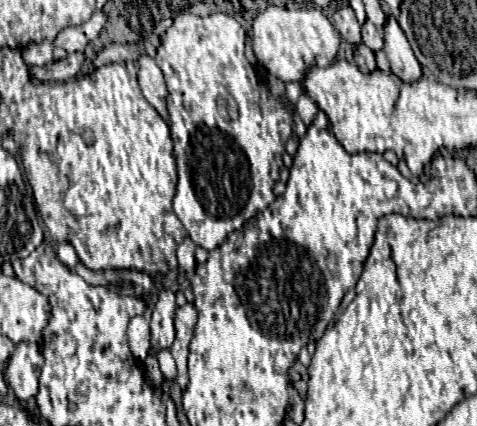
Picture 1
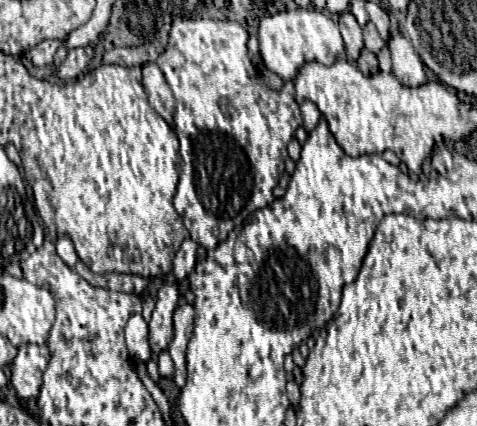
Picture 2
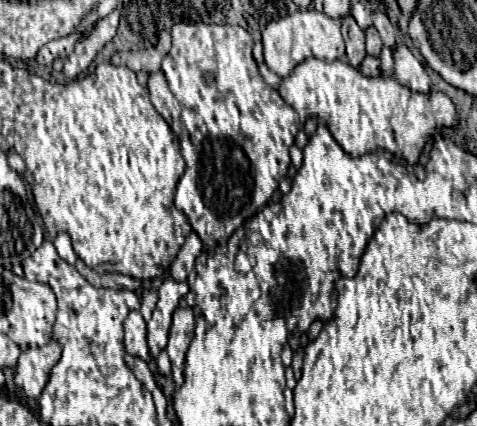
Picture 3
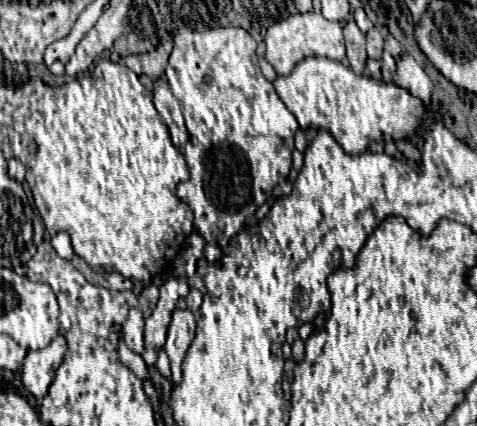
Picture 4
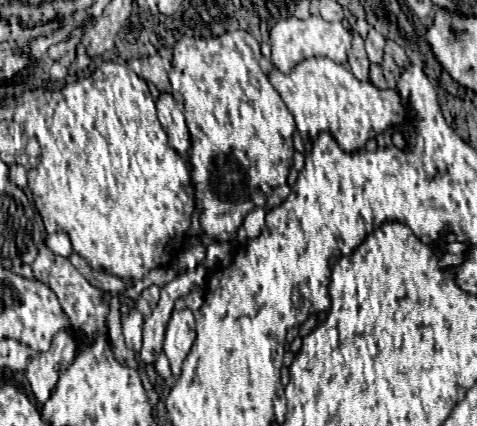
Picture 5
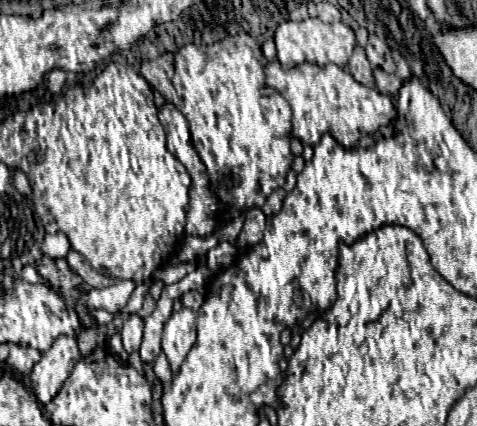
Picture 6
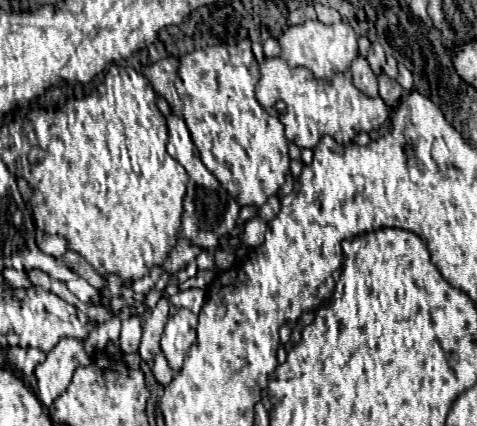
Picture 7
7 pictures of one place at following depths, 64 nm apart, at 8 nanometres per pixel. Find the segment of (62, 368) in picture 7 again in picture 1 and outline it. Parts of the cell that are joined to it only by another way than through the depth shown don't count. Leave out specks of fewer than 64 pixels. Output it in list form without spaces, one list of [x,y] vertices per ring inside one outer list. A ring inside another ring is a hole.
[[[28,342],[16,344],[16,350],[8,360],[6,378],[10,388],[16,392],[20,400],[36,396],[42,366],[44,366],[44,356],[38,344],[28,344]]]

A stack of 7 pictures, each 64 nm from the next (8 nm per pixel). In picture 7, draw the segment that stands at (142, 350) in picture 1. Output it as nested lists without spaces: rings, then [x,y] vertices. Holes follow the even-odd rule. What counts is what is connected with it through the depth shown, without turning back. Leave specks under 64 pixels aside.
[[[136,316],[122,320],[122,332],[120,332],[120,350],[126,354],[138,352],[138,344],[142,338],[142,320]]]

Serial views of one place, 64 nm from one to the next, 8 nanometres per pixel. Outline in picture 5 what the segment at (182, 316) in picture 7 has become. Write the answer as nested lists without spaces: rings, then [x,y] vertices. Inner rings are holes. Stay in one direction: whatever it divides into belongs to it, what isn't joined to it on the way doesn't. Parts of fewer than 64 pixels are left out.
[[[188,308],[180,312],[174,310],[166,328],[166,336],[164,336],[164,354],[168,356],[172,374],[176,378],[180,376],[180,366],[184,358],[188,356],[194,344],[194,338],[196,338],[196,322],[192,312]]]

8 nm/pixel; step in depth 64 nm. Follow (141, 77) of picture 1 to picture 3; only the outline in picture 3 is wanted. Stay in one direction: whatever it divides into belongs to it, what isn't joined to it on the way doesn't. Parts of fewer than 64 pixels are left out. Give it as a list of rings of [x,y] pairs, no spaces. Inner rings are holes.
[[[162,72],[150,74],[148,76],[148,90],[150,90],[150,100],[158,114],[168,122],[172,132],[180,138],[182,124],[180,124],[180,104],[176,104],[176,98],[172,96],[168,82],[164,80]]]

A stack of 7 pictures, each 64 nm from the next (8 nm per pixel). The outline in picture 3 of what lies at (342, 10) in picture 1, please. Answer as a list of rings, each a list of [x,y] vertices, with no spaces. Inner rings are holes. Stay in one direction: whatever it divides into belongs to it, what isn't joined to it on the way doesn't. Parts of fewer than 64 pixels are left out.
[[[352,16],[342,18],[342,36],[344,36],[344,42],[346,42],[348,64],[354,66],[354,68],[360,68],[362,60],[366,58],[364,30],[360,30],[360,26],[356,24],[356,20]]]

